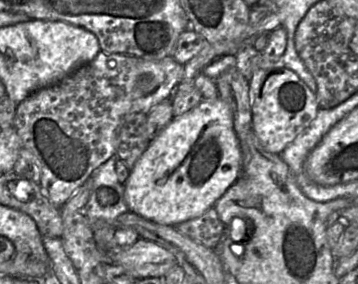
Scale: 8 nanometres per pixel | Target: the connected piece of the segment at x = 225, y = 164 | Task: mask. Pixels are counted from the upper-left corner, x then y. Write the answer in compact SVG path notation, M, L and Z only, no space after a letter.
M220 97L202 100L189 112L173 118L150 142L124 183L125 202L130 212L174 227L213 207L237 180L241 167L232 108Z

